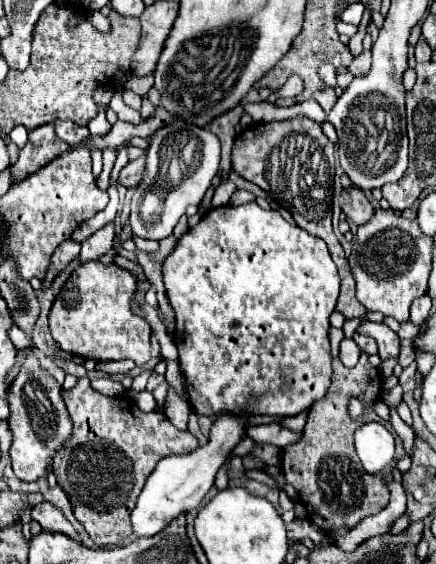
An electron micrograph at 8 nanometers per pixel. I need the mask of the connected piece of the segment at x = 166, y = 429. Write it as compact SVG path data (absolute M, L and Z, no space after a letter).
M81 378L73 390L63 390L69 418L73 422L71 438L53 458L57 484L67 494L75 518L85 526L95 544L119 544L131 536L129 512L157 462L169 454L189 454L199 444L191 432L177 430L163 412L141 412L133 400L103 396Z

